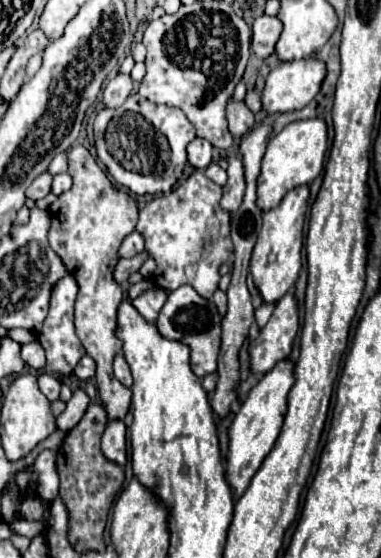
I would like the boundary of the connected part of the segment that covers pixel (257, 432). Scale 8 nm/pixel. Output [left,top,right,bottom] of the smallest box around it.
[227,359,295,495]

